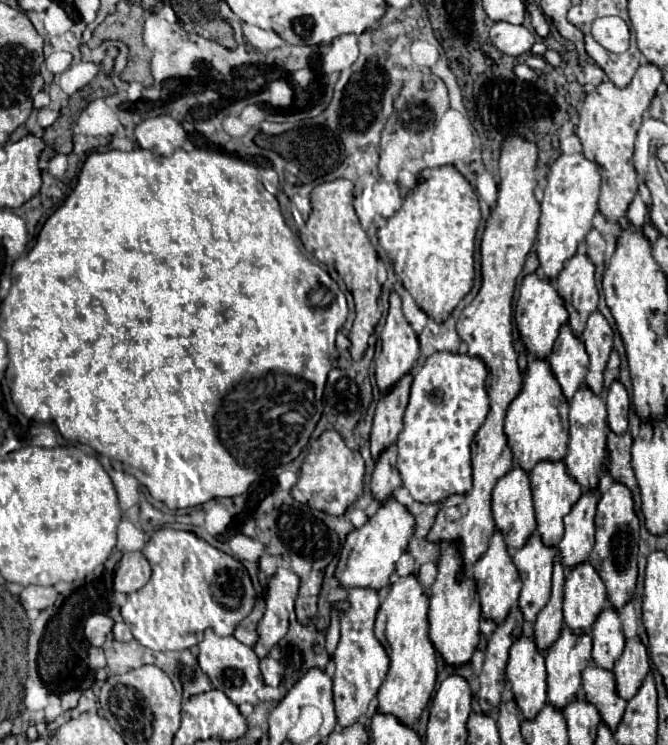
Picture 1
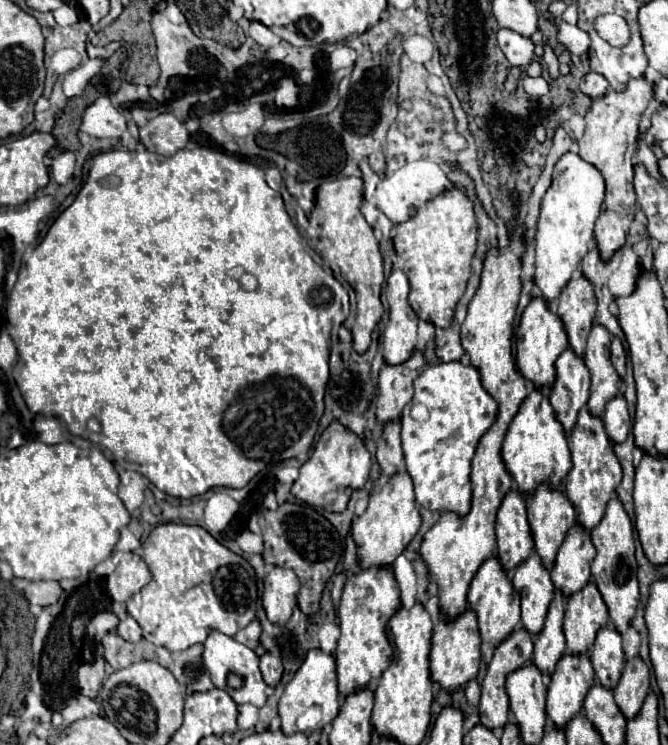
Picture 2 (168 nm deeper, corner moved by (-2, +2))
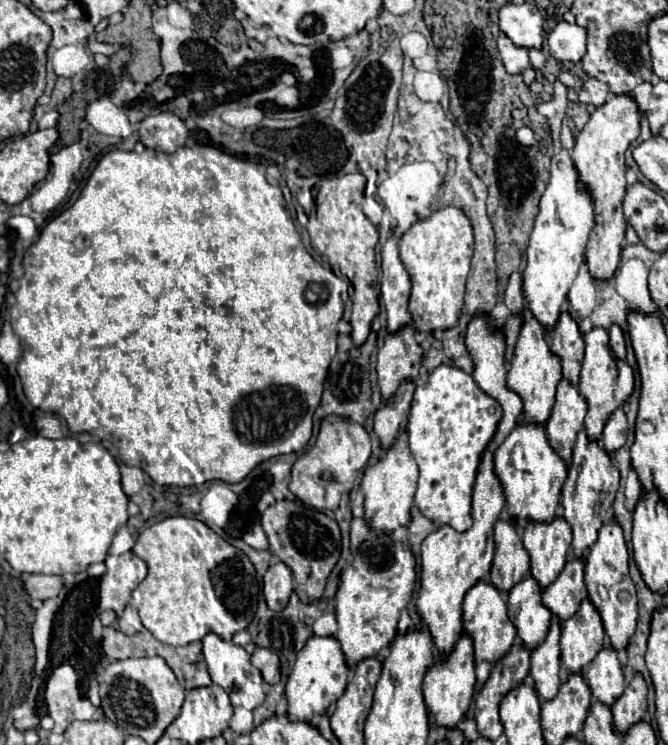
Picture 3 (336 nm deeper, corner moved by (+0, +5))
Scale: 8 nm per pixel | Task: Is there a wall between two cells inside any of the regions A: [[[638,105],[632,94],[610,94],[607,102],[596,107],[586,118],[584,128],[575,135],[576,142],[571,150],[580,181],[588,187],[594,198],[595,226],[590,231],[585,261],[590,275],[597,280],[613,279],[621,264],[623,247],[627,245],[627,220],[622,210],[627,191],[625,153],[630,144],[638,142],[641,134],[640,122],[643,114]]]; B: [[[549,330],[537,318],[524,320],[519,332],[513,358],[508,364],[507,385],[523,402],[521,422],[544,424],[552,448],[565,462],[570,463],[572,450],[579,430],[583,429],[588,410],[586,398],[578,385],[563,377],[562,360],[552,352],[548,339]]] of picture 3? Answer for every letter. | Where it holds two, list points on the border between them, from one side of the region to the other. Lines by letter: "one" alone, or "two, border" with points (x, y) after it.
A: one
B: two, border (562, 376), (557, 383), (554, 403), (544, 424)

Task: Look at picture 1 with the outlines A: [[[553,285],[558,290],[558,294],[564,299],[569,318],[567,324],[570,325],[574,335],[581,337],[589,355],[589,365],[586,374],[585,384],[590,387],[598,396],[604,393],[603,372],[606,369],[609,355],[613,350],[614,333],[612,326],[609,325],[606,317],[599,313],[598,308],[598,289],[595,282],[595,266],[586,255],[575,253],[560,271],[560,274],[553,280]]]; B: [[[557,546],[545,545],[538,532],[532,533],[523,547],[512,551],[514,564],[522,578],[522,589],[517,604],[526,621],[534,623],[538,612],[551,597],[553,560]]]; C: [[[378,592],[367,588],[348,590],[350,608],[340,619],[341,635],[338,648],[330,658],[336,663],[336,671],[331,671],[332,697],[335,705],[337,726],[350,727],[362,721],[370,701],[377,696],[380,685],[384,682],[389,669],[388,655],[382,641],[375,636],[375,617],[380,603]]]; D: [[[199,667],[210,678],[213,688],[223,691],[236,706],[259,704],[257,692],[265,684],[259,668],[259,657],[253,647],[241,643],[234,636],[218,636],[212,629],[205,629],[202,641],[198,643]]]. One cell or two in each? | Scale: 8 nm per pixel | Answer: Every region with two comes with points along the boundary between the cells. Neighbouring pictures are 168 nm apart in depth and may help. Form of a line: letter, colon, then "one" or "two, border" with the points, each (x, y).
A: two, border (597, 310), (586, 319), (581, 336)
B: one
C: one
D: one

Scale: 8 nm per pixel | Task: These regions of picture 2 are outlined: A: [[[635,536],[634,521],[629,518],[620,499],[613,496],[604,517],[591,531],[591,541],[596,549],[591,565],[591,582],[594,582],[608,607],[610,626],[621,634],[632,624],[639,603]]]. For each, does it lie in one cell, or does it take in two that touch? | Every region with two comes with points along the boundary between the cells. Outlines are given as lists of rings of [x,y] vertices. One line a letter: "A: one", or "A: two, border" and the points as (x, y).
A: one

